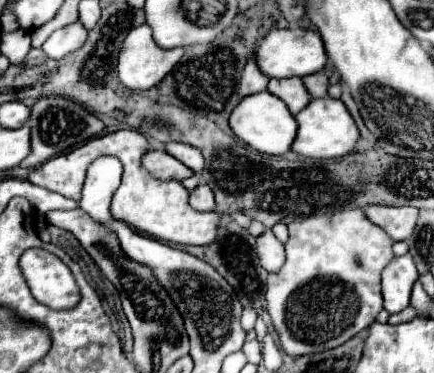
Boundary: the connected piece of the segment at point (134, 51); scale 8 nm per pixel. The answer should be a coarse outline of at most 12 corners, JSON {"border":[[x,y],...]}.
{"border":[[148,25],[120,49],[118,77],[132,91],[156,87],[184,55],[160,49]]}

